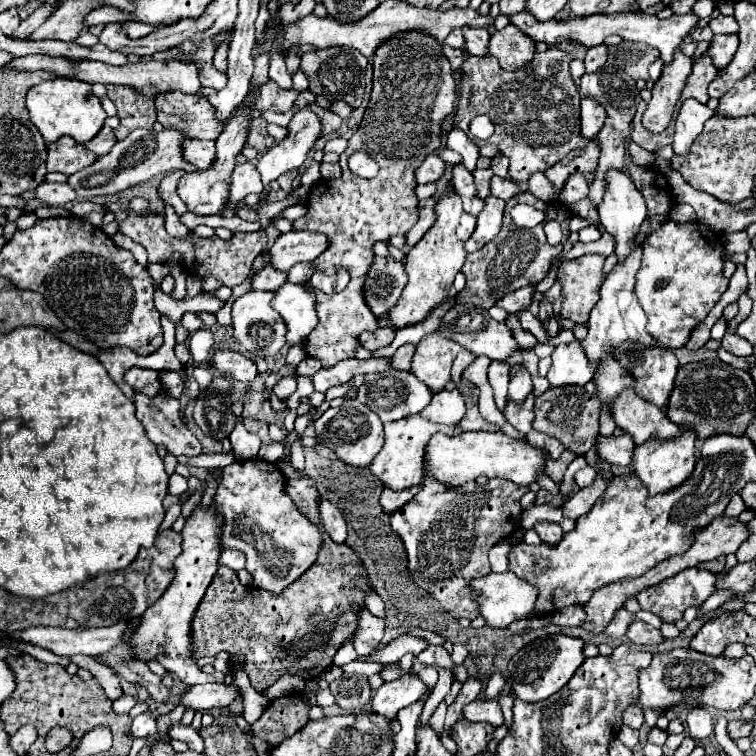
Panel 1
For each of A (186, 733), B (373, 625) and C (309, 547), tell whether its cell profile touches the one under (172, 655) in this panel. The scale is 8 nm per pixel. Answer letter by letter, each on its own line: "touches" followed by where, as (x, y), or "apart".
A: apart
B: apart
C: touches (220, 525)

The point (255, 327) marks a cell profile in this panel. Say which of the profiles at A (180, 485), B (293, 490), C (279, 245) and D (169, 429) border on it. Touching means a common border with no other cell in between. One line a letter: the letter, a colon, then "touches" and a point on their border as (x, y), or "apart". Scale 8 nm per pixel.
A: apart
B: apart
C: apart
D: apart

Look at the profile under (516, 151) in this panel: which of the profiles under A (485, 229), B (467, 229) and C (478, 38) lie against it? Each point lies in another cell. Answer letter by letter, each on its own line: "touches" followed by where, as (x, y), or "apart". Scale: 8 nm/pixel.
A: apart
B: apart
C: touches (479, 56)

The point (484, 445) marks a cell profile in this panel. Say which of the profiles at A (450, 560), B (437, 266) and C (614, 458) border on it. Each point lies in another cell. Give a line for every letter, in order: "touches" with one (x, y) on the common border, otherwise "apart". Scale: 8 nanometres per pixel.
A: touches (447, 487)
B: apart
C: apart

